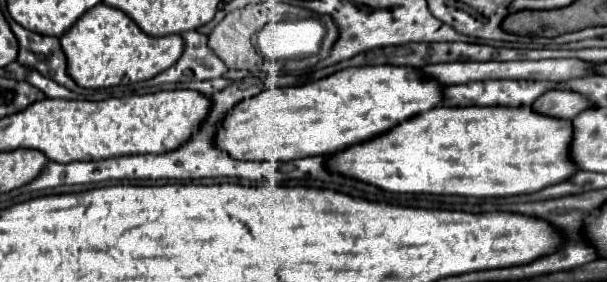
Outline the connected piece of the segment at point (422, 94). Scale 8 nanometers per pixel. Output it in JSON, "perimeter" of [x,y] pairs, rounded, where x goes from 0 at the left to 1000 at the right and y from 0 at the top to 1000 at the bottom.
{"perimeter":[[[596,234],[570,241],[540,277],[471,312],[442,312],[392,362],[359,440],[353,511],[389,567],[474,574],[504,553],[537,553],[610,496],[659,433],[722,383],[728,305],[692,277],[689,241]]]}

